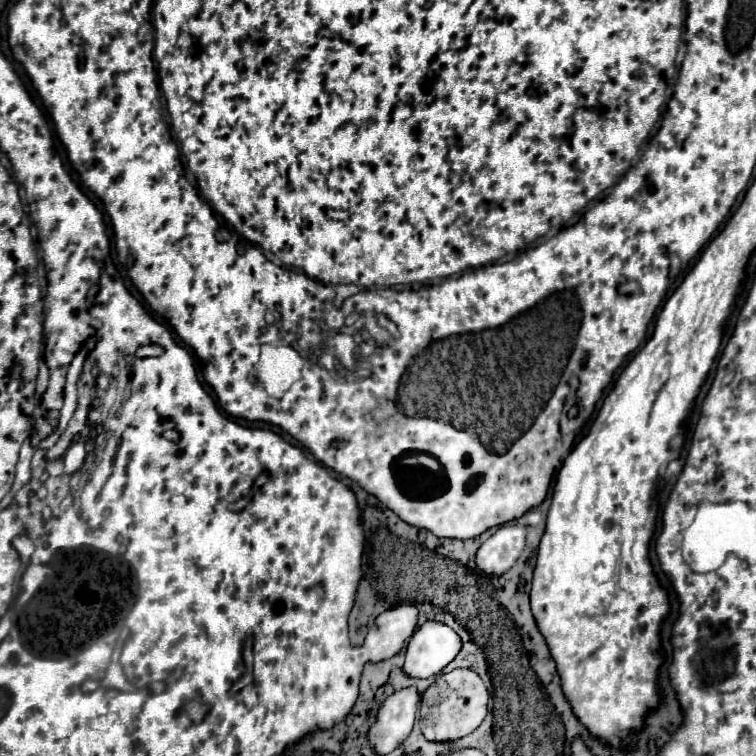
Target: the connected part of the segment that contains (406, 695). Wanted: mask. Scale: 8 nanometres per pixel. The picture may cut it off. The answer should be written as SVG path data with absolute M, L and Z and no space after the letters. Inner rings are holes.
M401 689L383 703L377 723L369 731L371 748L377 754L391 753L411 733L419 699L417 689Z

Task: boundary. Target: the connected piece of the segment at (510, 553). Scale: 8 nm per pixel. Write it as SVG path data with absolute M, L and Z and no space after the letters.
M509 523L499 527L477 551L477 567L487 575L501 575L517 561L525 547L525 527Z

